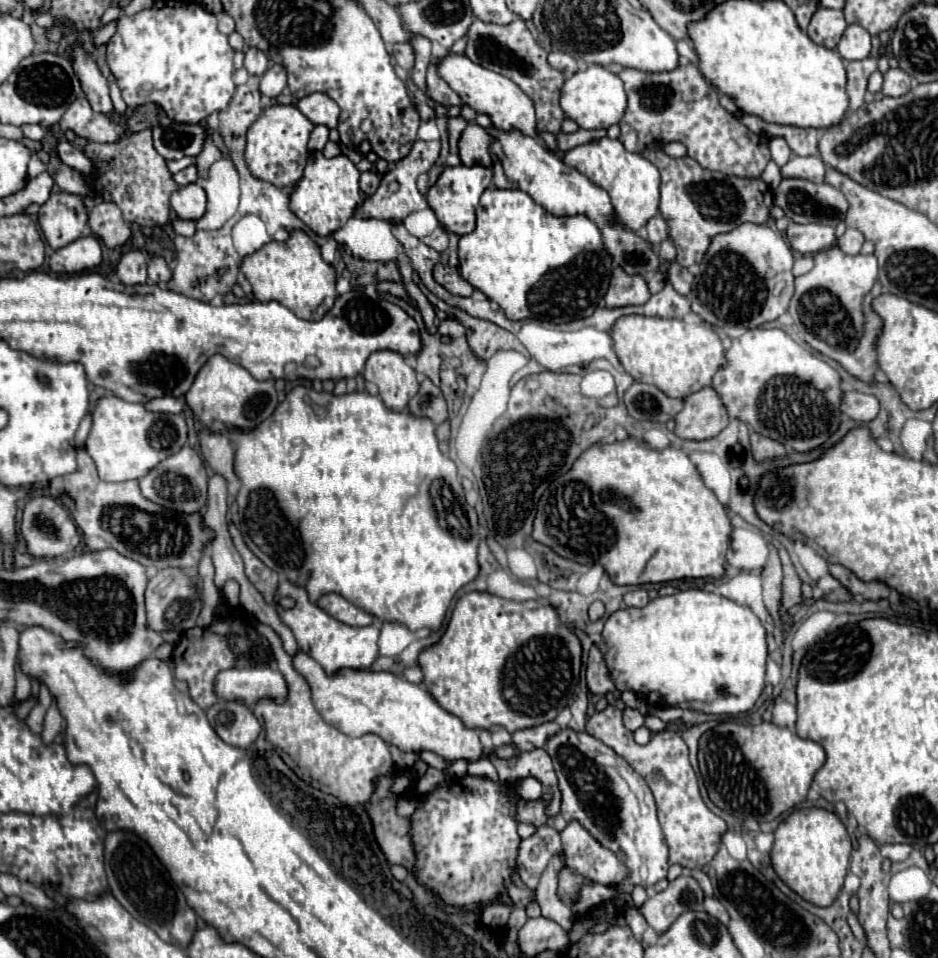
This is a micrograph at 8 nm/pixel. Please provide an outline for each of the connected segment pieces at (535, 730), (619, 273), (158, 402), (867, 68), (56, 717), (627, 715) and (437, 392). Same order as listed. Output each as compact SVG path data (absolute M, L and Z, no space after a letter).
M545 723L545 725L531 727L531 729L515 731L513 733L513 745L519 751L529 751L529 749L545 747L545 741L549 741L549 737L557 735L559 731L561 731L561 727L557 723Z
M615 269L609 291L605 295L607 309L627 307L627 305L643 305L649 299L647 281L639 275L627 275L623 269Z
M155 397L153 401L145 401L143 405L151 413L179 413L183 409L183 403L179 403L179 399L175 397Z
M849 61L847 69L847 95L851 111L863 105L863 95L867 91L867 79L877 69L877 61Z
M53 699L53 703L47 709L43 731L41 731L43 743L53 743L57 739L57 735L59 735L61 729L63 729L63 717L61 717L61 711L57 707L57 699Z
M625 707L625 711L623 711L623 721L625 721L625 727L627 727L629 731L637 731L639 727L643 727L643 723L645 723L645 715L639 713L637 709Z
M425 379L419 393L409 401L409 413L413 413L413 417L429 417L435 425L441 425L447 419L447 403L441 389Z

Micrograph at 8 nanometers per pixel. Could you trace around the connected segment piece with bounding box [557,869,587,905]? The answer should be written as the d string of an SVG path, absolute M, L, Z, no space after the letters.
M563 869L561 871L561 877L559 877L559 889L557 889L557 893L559 893L559 899L563 901L563 903L571 903L571 901L575 901L577 899L577 889L581 887L581 883L585 883L587 879L583 879L583 877L579 877L579 875L573 875L569 869Z

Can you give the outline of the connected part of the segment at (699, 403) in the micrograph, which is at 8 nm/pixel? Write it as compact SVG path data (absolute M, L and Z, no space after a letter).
M705 387L685 397L683 409L675 417L675 435L681 439L713 439L729 423L729 415L717 393Z

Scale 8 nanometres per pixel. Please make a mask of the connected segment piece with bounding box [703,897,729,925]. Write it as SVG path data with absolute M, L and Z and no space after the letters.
M705 897L705 901L703 901L703 909L705 909L711 917L715 917L715 919L719 919L721 923L725 923L725 925L727 925L729 915L727 915L725 907L723 907L715 897Z

